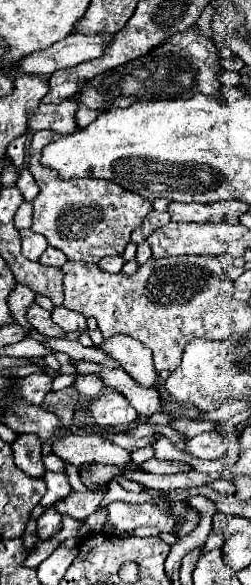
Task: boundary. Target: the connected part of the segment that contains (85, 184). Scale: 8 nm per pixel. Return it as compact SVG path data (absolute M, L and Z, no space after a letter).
M39 130L33 134L29 146L29 172L33 174L39 186L39 194L33 200L35 210L31 230L45 236L47 244L61 250L67 256L67 260L97 264L105 256L123 254L131 232L153 210L151 200L145 200L143 196L129 192L111 180L59 178L59 174L53 168L41 164L43 148L59 138L63 138L63 134L53 130Z

